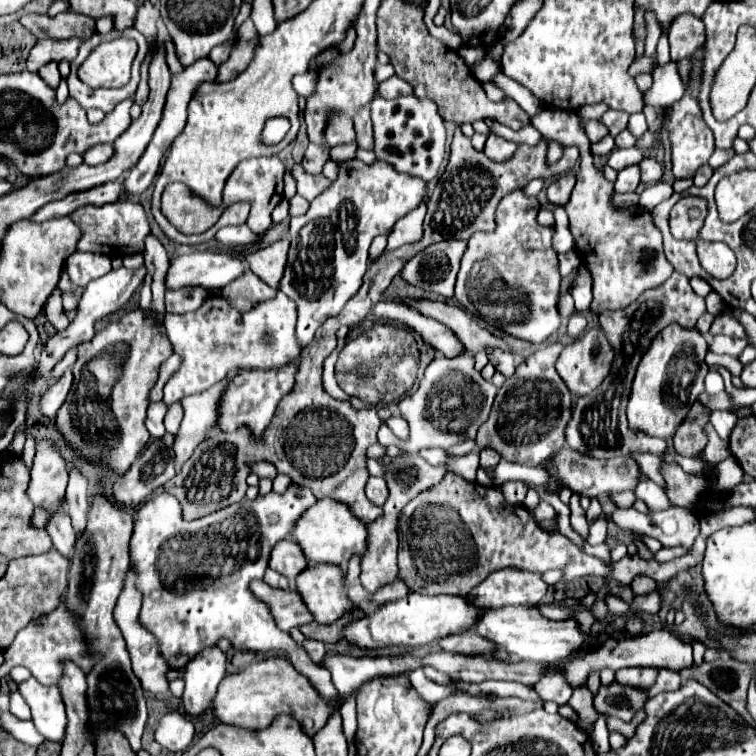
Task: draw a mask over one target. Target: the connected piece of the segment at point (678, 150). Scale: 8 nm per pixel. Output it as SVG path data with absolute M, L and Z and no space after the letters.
M686 90L686 94L682 96L682 100L678 100L672 110L666 116L664 128L670 130L670 140L672 140L672 172L676 178L692 178L694 172L702 166L708 164L708 158L714 152L714 134L710 132L710 128L706 128L706 122L702 120L702 112L700 106L696 102L696 98L692 98L690 90Z

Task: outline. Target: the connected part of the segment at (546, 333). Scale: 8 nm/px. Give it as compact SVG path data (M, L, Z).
M522 188L506 194L496 210L494 232L476 232L468 240L456 280L458 300L476 300L480 306L500 312L502 318L498 316L498 322L504 322L504 332L534 344L546 342L560 326L560 314L556 308L560 274L558 258L552 248L554 230L538 224L538 210L538 198L526 196Z

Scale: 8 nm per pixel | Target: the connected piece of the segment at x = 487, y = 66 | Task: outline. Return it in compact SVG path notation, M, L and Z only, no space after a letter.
M486 56L484 60L480 60L480 62L474 64L474 76L476 76L478 80L490 80L490 78L494 78L498 72L500 72L500 60L494 60L494 58L490 58L490 56Z

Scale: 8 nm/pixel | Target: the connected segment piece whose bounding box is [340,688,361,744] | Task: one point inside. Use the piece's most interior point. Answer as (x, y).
(348, 713)

